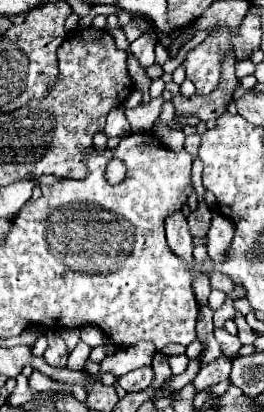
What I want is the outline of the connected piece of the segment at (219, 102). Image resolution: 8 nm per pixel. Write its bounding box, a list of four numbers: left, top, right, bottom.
[172,57,238,121]

